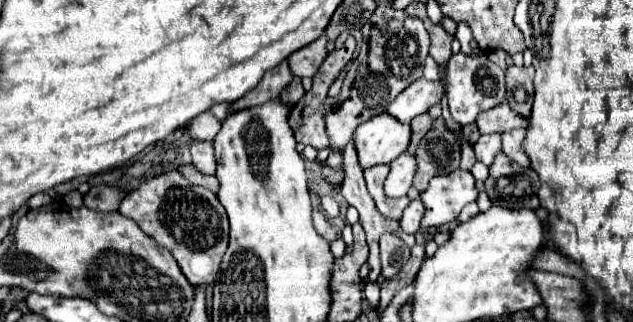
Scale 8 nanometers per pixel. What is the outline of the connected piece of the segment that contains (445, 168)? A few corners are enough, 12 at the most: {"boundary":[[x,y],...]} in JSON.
{"boundary":[[437,118],[417,148],[413,186],[459,168],[461,146]]}

